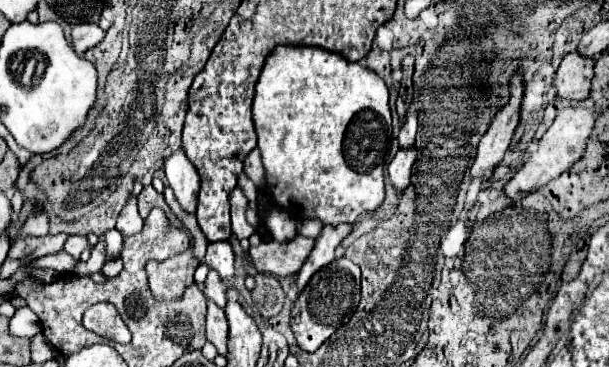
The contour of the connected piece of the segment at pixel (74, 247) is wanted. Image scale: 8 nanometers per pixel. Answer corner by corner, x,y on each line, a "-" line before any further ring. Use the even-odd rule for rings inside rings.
70,236
70,238
66,240
66,246
64,246
64,250
66,250
70,256
74,256
76,260
80,260
82,250
86,250
86,248
90,248
90,246
88,246
86,238
82,238
82,236

